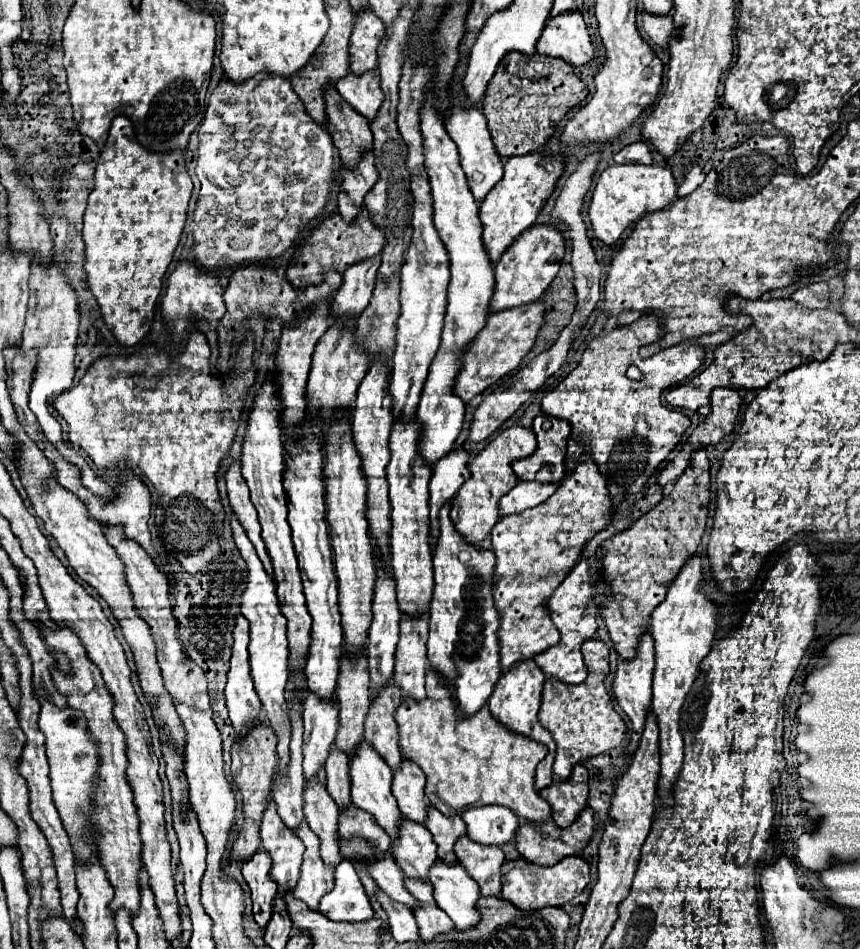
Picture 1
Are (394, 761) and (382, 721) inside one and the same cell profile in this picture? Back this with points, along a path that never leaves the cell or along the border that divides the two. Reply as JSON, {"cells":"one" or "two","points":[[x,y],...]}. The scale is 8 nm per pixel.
{"cells":"one","points":[[384,741]]}

